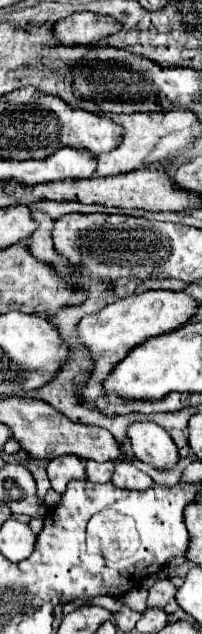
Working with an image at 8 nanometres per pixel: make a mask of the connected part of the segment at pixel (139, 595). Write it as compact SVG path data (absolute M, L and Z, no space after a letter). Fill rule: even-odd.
M140 588L140 590L132 590L132 592L126 594L126 606L132 608L132 610L142 612L142 610L146 608L146 596L148 596L148 594L146 594L144 588Z

